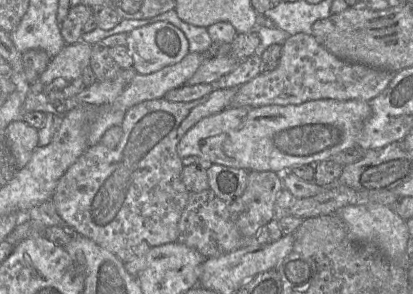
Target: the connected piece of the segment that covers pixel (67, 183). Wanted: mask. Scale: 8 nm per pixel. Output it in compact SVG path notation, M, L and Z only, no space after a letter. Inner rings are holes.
M237 88L215 89L210 94L191 102L170 102L161 98L144 101L129 108L127 111L125 111L124 118L120 126L122 129L122 137L118 145L114 149L109 149L101 143L89 147L59 179L51 198L51 201L54 204L59 216L78 234L90 238L99 246L113 253L123 263L129 261L132 258L135 248L142 242L148 243L150 247L155 247L177 241L178 222L180 220L182 211L187 204L190 193L181 181L183 164L182 158L180 158L177 153L177 146L185 133L196 123L198 123L203 118L216 114L229 107L236 92Z

